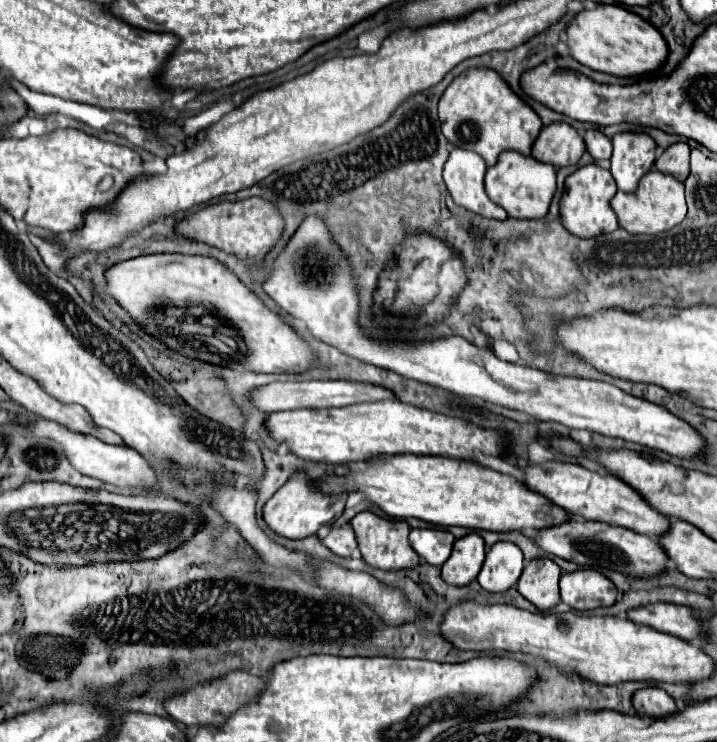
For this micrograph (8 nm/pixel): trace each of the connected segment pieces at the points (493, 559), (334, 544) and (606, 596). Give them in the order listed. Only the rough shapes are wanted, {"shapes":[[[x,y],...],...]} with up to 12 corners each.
{"shapes":[[[496,542],[486,554],[478,584],[486,592],[516,586],[522,550]],[[352,526],[332,528],[322,544],[338,556],[356,552]],[[598,570],[560,578],[562,602],[574,610],[612,606],[614,584]]]}

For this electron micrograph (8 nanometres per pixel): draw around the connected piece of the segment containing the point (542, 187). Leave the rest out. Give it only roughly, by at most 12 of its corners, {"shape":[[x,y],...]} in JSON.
{"shape":[[506,150],[484,184],[510,218],[544,218],[556,168]]}

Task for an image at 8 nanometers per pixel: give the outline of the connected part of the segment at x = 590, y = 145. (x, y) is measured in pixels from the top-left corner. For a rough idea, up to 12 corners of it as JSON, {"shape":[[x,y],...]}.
{"shape":[[588,130],[584,142],[594,160],[612,156],[612,140]]}

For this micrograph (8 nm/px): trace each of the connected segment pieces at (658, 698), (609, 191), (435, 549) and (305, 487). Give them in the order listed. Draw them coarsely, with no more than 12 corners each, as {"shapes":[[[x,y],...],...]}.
{"shapes":[[[656,686],[638,690],[636,712],[668,716],[678,710],[674,698]],[[598,164],[566,178],[564,228],[592,238],[618,228],[616,182]],[[440,528],[410,532],[412,548],[432,566],[448,560],[456,538]],[[296,472],[264,504],[284,538],[314,536],[340,518],[346,494],[318,494]]]}

